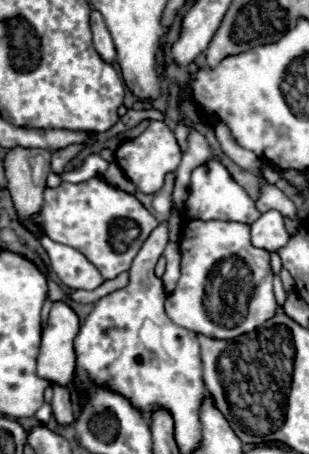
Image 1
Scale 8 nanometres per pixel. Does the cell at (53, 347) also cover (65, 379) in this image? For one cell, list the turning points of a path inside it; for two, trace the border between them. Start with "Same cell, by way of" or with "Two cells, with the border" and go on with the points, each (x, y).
Same cell, by way of (58, 363)

